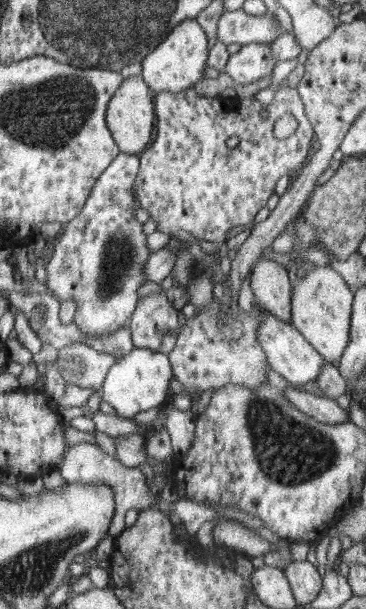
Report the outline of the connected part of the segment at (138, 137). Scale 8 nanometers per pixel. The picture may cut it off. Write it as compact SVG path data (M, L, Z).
M140 75L130 76L125 79L120 89L116 91L115 97L109 102L107 109L107 123L119 149L120 153L128 155L140 155L145 151L147 143L151 141L151 131L155 123L156 115L153 115L153 95L143 83Z

